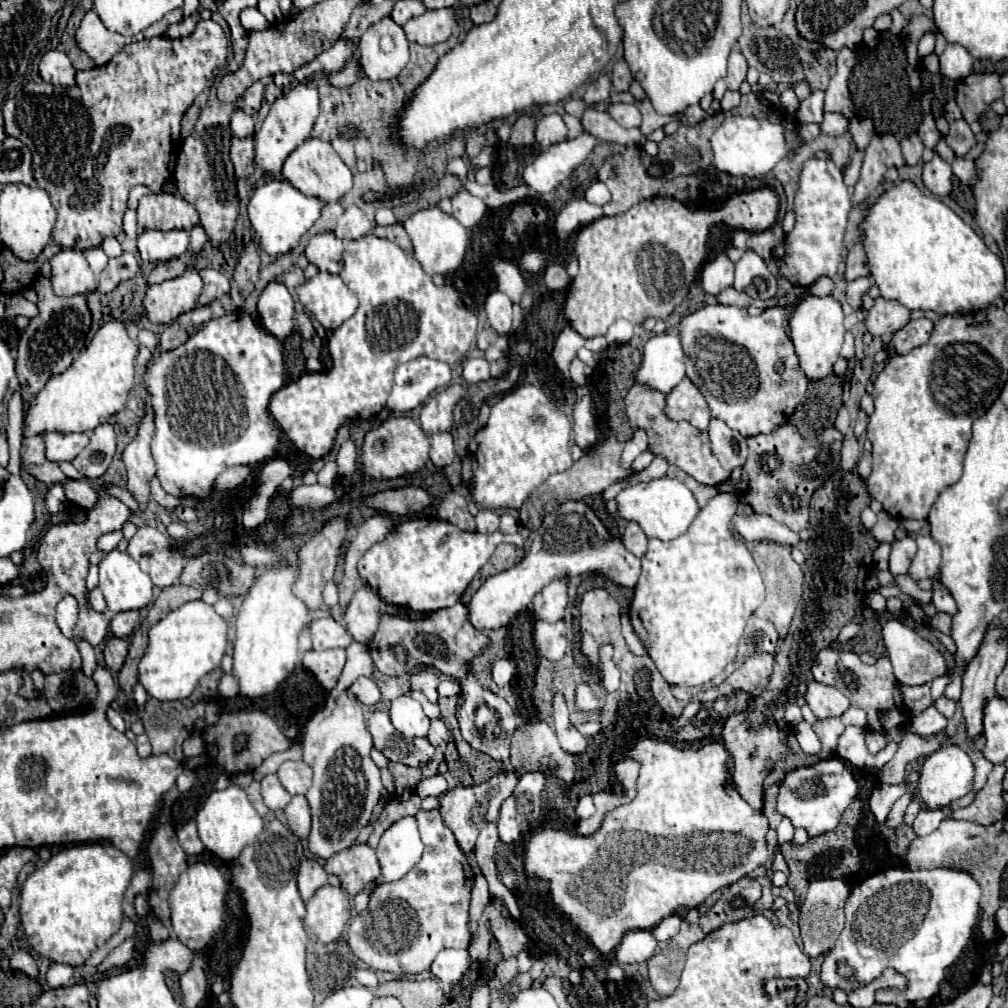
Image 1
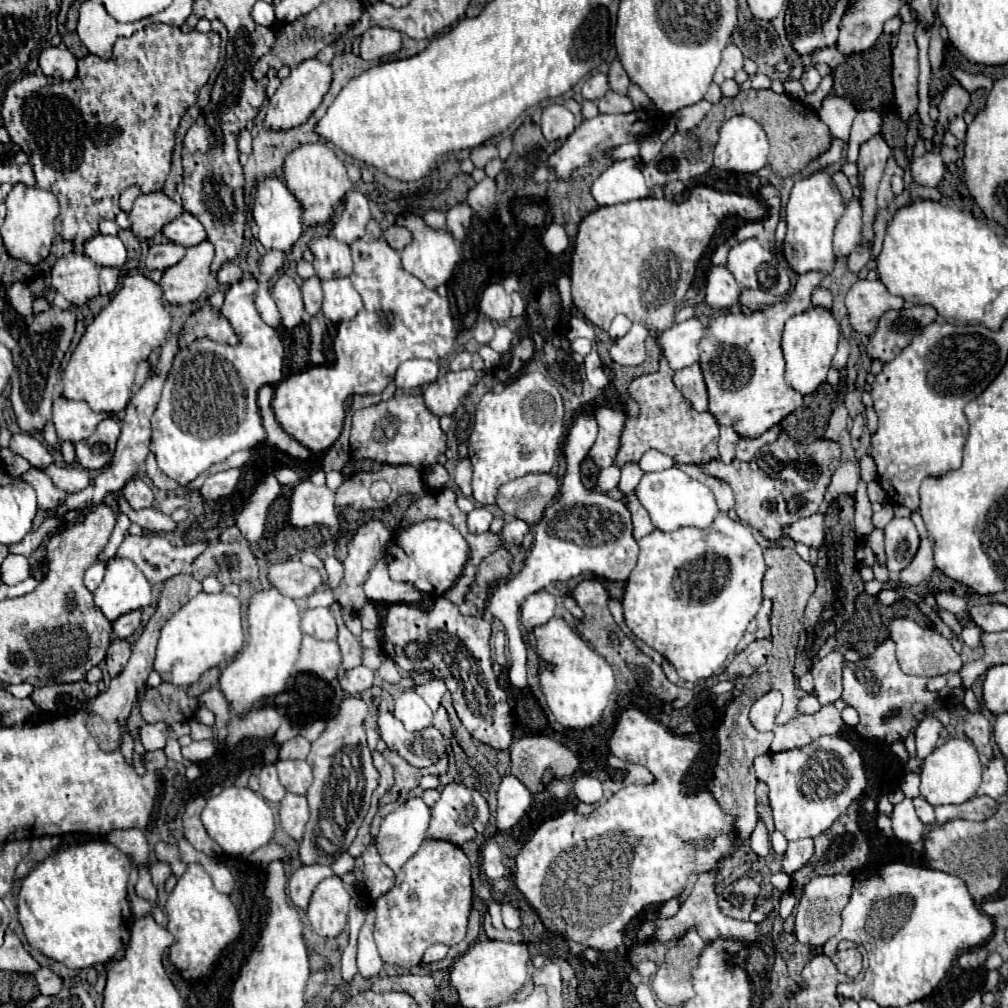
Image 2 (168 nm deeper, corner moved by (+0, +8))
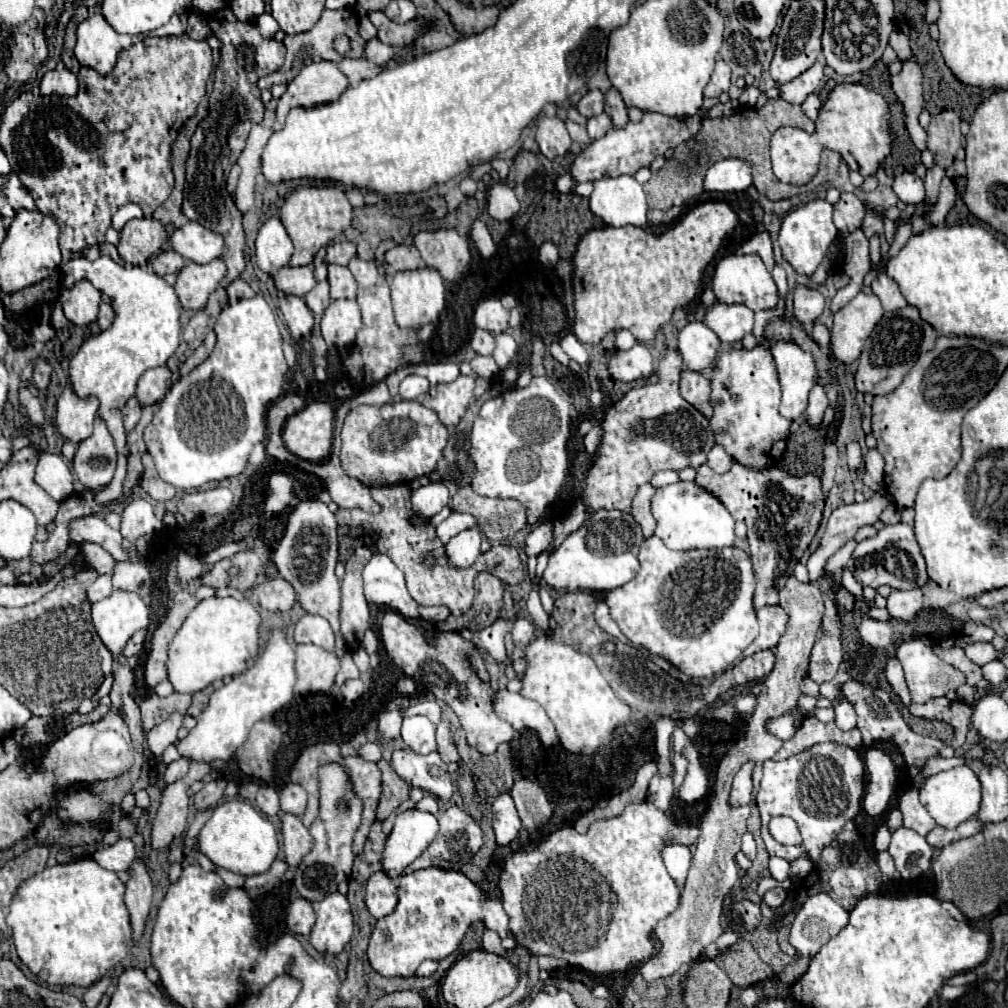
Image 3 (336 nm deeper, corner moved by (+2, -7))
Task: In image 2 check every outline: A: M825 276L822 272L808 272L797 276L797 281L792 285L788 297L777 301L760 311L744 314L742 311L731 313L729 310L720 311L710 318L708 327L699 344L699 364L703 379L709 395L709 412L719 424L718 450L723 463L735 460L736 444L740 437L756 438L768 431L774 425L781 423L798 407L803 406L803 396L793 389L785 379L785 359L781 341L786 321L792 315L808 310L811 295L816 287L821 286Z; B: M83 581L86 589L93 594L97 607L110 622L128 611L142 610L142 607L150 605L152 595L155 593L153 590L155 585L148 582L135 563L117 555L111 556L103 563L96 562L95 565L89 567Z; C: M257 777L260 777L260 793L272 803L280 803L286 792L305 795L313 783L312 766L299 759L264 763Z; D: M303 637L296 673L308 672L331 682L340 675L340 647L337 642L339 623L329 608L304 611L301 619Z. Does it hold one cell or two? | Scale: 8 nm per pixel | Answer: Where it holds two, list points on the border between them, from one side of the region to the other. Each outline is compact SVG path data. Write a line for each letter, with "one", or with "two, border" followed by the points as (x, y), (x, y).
A: two, border (719, 425), (728, 424), (741, 436)
B: two, border (105, 562), (104, 574), (93, 594)
C: two, border (275, 764), (279, 782), (287, 791)
D: two, border (303, 634), (309, 634), (320, 640), (336, 640)

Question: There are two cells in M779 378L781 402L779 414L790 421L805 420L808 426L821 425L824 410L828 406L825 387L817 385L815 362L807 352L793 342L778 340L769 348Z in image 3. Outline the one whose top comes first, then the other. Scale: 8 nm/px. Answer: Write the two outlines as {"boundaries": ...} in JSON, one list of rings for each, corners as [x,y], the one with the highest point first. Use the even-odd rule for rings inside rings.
{"boundaries":[[[[778,340],[769,350],[779,378],[779,414],[790,421],[802,420],[809,394],[817,385],[815,362],[793,342]]],[[[816,385],[812,388],[808,398],[808,405],[806,405],[802,417],[802,420],[805,420],[808,426],[818,427],[818,425],[821,425],[824,410],[826,410],[829,403],[826,393],[826,389],[822,385]]]]}

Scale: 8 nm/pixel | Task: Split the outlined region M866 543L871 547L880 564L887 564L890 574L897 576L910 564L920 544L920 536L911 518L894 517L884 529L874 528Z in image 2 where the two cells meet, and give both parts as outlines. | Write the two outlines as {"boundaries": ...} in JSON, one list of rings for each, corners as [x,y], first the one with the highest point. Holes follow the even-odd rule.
{"boundaries":[[[[894,517],[886,525],[885,564],[890,574],[897,576],[910,564],[920,544],[920,536],[911,518]]],[[[874,528],[866,540],[866,543],[871,547],[880,564],[885,564],[885,561],[887,561],[887,558],[885,558],[884,534],[883,529]]]]}

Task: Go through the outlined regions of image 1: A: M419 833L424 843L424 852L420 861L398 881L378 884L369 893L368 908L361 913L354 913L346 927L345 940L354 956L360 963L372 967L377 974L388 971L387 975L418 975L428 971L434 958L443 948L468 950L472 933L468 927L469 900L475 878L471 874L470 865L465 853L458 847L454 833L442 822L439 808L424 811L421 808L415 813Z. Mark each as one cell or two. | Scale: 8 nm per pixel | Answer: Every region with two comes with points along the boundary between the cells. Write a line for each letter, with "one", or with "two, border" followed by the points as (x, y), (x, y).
A: one

